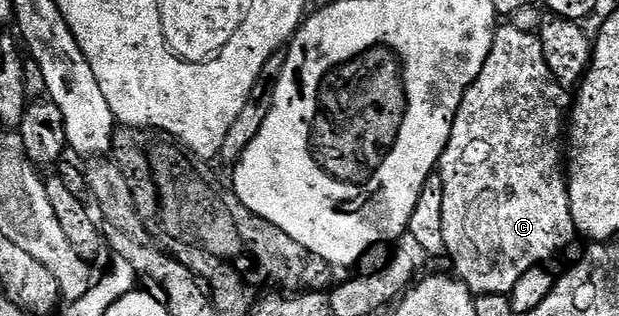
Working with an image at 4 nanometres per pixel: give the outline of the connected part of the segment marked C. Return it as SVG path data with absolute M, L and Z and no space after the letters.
M498 26L493 33L491 53L487 53L487 61L475 77L473 84L465 91L463 101L453 118L451 137L447 141L445 151L441 155L439 174L443 185L442 229L445 242L444 254L453 262L452 270L456 278L462 279L468 285L474 296L478 295L509 295L515 289L519 277L527 273L532 267L549 265L560 251L565 251L576 239L579 232L575 221L571 217L569 204L569 184L566 172L563 170L563 132L567 127L567 99L566 88L562 87L551 73L547 61L543 57L543 45L536 34L524 31L521 27Z

